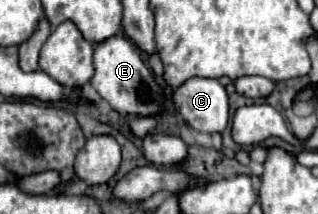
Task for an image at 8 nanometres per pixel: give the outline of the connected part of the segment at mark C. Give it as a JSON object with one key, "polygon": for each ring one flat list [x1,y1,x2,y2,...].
{"polygon":[[192,77,174,91,174,105,186,123,204,133,222,133,228,125,228,95,216,79]]}

